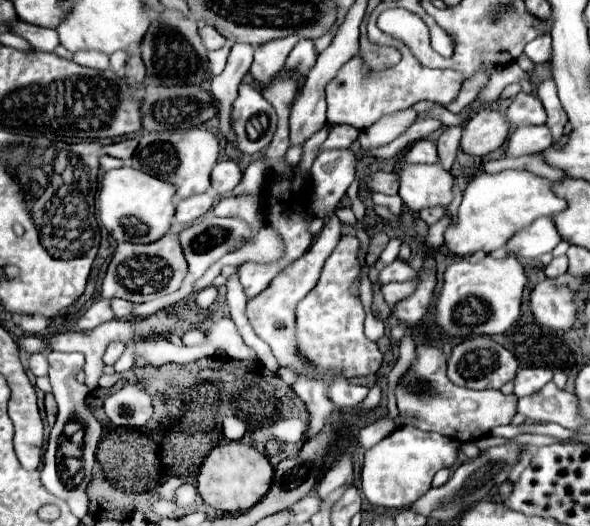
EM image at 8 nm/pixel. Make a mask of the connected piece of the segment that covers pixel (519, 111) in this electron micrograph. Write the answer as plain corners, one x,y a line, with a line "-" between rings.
517,94
505,114
507,122
517,128
521,124
545,124
545,110
537,96
533,94

